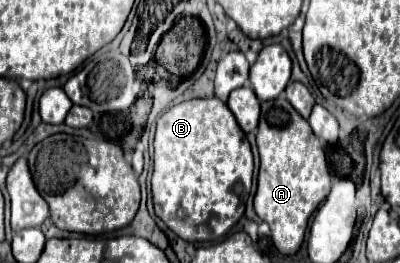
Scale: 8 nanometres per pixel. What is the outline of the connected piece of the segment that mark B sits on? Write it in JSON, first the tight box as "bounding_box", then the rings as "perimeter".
{"bounding_box":[152,97,254,241],"perimeter":[[[216,97],[190,99],[170,107],[160,119],[154,137],[152,197],[154,213],[184,241],[216,241],[226,235],[244,215],[252,187],[254,159],[244,131],[238,127],[228,105]]]}

